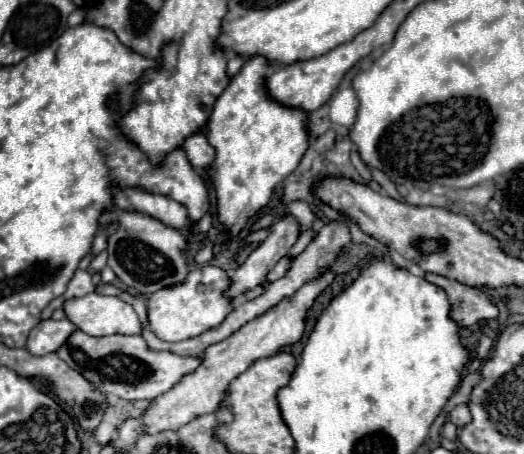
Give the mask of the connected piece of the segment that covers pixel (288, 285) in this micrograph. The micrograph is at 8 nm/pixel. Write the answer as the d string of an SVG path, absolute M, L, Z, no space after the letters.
M328 222L328 224L324 224L324 226L318 230L318 234L312 238L312 242L306 246L306 250L304 250L302 254L298 254L298 256L292 260L292 266L290 266L290 270L286 272L284 278L280 278L280 280L276 280L276 282L272 282L272 284L268 284L268 288L266 288L266 292L264 292L262 296L258 296L258 298L254 298L254 300L250 300L250 302L238 304L238 306L234 308L234 312L232 312L218 328L212 328L212 330L208 330L208 332L204 332L204 334L196 336L196 338L182 340L182 342L166 342L166 340L160 340L160 338L158 338L152 330L148 330L148 328L142 330L142 336L144 336L144 340L148 342L148 346L150 346L152 350L170 350L170 352L176 352L176 354L180 354L180 356L200 356L208 346L226 340L230 334L234 334L234 332L236 332L238 328L242 328L246 322L250 322L250 320L254 320L256 316L264 314L268 308L276 306L280 300L292 296L304 282L308 282L308 280L320 276L320 274L336 260L340 248L344 248L350 240L352 240L352 238L350 238L350 230L348 230L348 226L346 226L344 222Z

